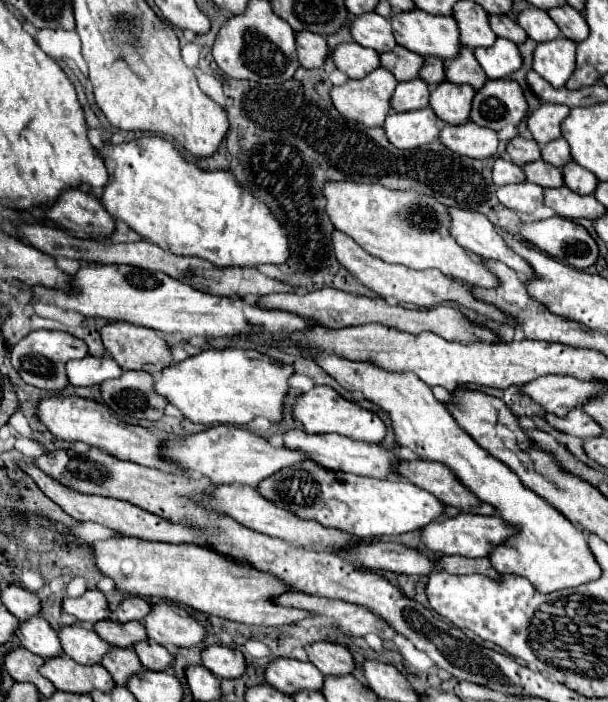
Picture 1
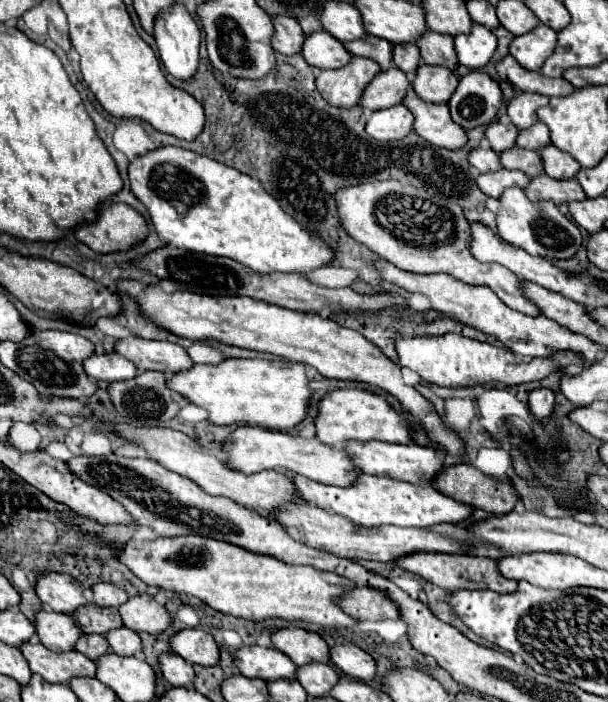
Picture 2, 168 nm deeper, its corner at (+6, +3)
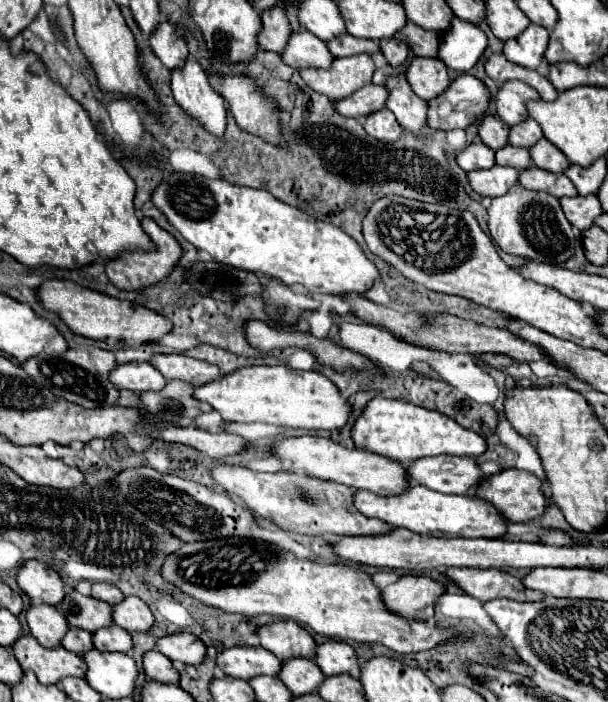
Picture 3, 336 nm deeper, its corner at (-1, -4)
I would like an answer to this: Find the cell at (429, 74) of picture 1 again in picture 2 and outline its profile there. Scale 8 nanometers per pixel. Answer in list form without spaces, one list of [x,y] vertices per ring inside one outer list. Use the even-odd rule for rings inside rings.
[[[395,45],[393,51],[393,63],[401,67],[407,75],[417,73],[417,65],[421,65],[421,53],[417,51],[417,45]]]

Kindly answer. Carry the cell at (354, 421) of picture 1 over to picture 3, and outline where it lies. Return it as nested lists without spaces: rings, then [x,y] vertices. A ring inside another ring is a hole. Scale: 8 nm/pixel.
[[[376,396],[370,400],[362,416],[356,420],[352,428],[352,440],[358,448],[366,448],[400,464],[412,464],[412,460],[438,456],[438,454],[456,454],[456,456],[480,456],[486,452],[488,444],[482,436],[472,430],[462,428],[456,420],[446,414],[426,410],[412,402],[394,400]]]

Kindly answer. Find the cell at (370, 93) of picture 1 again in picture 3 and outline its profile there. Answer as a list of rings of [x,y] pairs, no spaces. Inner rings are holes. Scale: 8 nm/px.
[[[368,54],[334,58],[332,68],[300,70],[304,82],[330,100],[342,100],[372,80],[376,66]]]

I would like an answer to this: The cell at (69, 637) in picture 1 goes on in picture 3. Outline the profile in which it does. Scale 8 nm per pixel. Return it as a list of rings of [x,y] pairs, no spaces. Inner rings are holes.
[[[32,604],[26,610],[26,622],[30,634],[46,648],[58,648],[62,636],[68,632],[68,622],[56,606]]]

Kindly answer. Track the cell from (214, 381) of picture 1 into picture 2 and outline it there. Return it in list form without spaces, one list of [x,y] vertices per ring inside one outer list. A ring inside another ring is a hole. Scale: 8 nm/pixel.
[[[225,359],[219,365],[205,365],[205,363],[193,365],[191,369],[177,371],[167,379],[169,389],[181,393],[189,403],[205,409],[207,421],[213,425],[243,423],[243,425],[259,425],[275,431],[291,429],[305,417],[307,401],[311,397],[307,383],[309,379],[305,375],[305,365],[291,363],[285,359]]]

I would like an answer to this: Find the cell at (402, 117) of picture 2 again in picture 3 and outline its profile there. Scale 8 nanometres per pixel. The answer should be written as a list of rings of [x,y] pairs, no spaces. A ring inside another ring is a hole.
[[[382,108],[378,112],[372,112],[366,116],[364,120],[364,130],[380,140],[380,142],[392,142],[392,140],[398,140],[396,136],[402,134],[402,128],[398,124],[398,120],[392,116],[392,112],[388,108]]]

